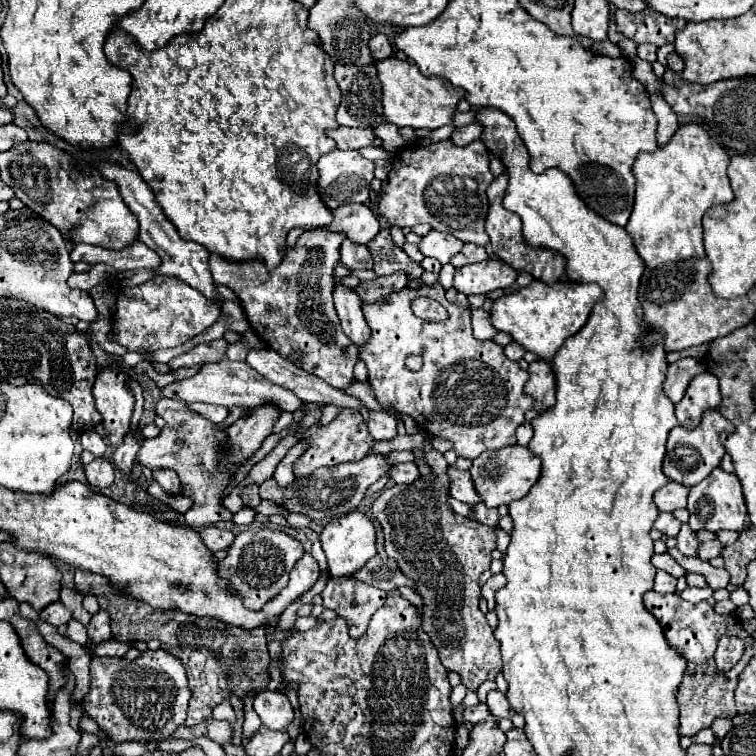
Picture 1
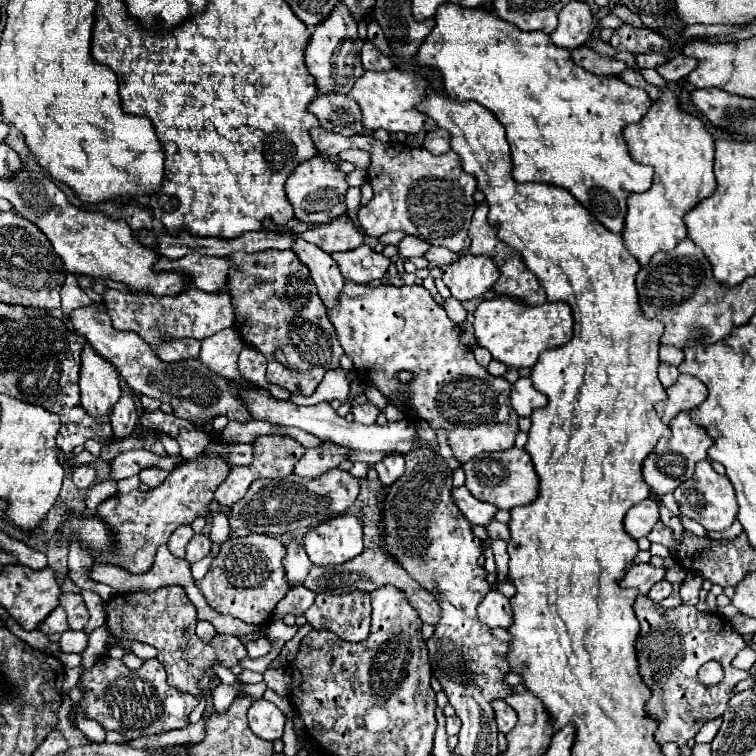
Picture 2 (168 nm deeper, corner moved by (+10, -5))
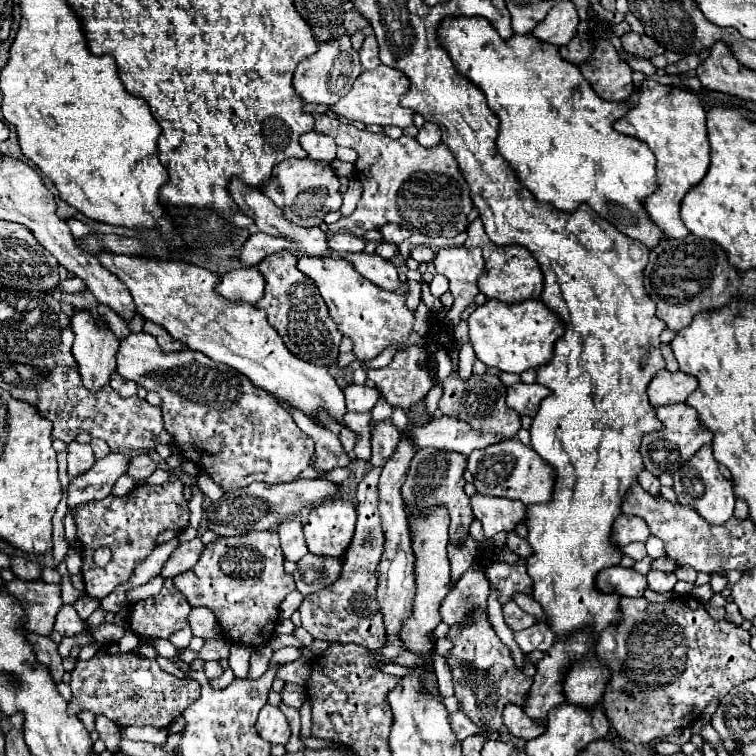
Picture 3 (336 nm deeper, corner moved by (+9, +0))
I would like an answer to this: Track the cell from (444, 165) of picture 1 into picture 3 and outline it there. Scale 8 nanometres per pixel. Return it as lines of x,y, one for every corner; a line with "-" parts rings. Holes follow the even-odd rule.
314,113
316,123
314,123
314,131
330,135
336,139
336,145
344,145
350,147
358,153
358,159
354,161
356,167
356,179
362,181
362,197
354,209
352,215
342,217
336,225
330,225
330,233
338,233
338,231
350,231
356,237
362,237
366,231
370,229
380,229
384,223
396,223
400,227
406,227
408,231
414,233
422,233
428,237
434,235
442,235
442,237
456,237
458,233
466,231
466,217
472,211
472,199
470,199
470,189
468,183
462,179
462,175
458,173
458,165
456,159
452,157
450,149
444,143
438,143
436,147
422,147
414,137
400,137
400,139
390,139
384,133
368,133
368,131
360,131
352,125
344,125
334,117
328,115
320,115

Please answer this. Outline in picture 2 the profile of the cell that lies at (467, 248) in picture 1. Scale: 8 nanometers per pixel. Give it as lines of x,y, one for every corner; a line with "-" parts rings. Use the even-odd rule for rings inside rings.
429,248
429,254
427,254
427,260
431,262
431,266
447,266
449,262
457,262
459,260
459,254
451,252
451,250
445,250
445,248

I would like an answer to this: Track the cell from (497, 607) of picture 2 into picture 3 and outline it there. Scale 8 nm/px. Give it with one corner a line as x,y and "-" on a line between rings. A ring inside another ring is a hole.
514,601
506,603
506,605
502,607
502,611
504,611
504,621
506,621
506,625
508,625
512,631
522,631
522,629
528,629
528,627
532,627
532,625
536,623
536,619
534,619
532,615
524,613

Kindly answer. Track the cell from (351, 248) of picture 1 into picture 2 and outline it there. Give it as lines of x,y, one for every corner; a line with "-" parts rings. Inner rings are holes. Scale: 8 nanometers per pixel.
361,244
359,248
349,250
349,252
333,252
331,256
337,262
341,274
347,280
353,280
357,284
383,278
383,274
387,272
391,264
387,256
373,252
367,244

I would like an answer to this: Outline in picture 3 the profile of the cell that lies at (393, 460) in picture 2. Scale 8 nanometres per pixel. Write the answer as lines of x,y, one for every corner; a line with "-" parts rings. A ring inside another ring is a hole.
390,419
386,421
378,421
370,425
370,433
372,433
372,457
370,463
374,467
384,467
386,459
390,459
390,455
394,453
394,447
398,445
400,433
394,427
394,423

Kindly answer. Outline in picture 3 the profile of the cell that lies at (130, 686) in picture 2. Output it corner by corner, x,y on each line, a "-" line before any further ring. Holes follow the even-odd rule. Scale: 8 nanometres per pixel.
100,645
98,653
88,661
78,661
70,679
72,699
68,703
70,715
80,711
102,713
116,725
152,725
168,727
194,699
200,695
200,683
192,679
180,679
166,673
156,659
146,659
136,653
112,653
106,645

